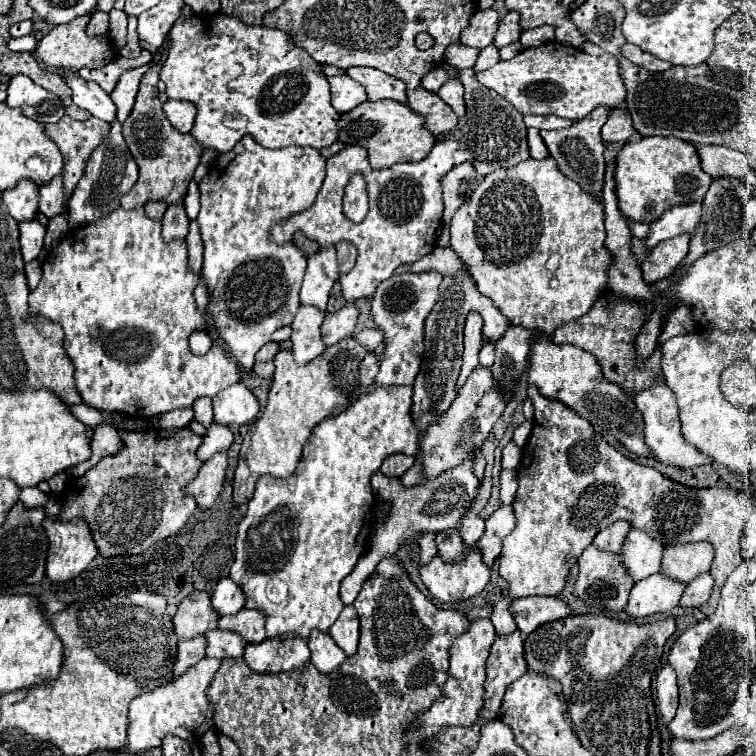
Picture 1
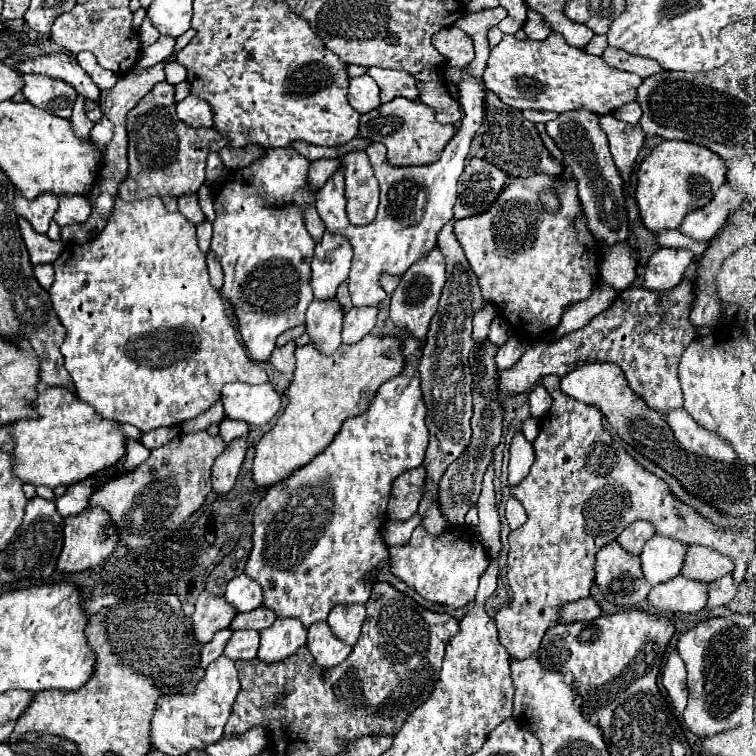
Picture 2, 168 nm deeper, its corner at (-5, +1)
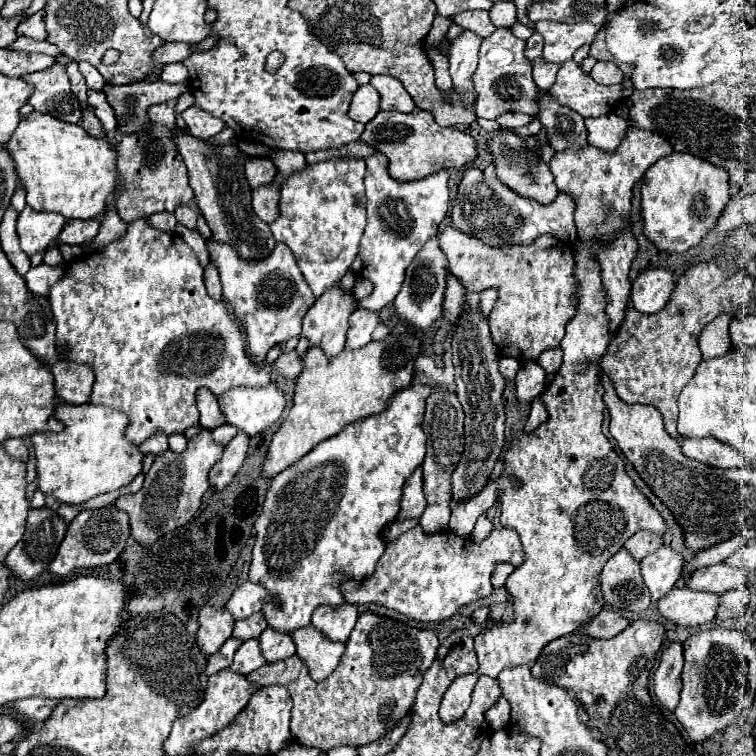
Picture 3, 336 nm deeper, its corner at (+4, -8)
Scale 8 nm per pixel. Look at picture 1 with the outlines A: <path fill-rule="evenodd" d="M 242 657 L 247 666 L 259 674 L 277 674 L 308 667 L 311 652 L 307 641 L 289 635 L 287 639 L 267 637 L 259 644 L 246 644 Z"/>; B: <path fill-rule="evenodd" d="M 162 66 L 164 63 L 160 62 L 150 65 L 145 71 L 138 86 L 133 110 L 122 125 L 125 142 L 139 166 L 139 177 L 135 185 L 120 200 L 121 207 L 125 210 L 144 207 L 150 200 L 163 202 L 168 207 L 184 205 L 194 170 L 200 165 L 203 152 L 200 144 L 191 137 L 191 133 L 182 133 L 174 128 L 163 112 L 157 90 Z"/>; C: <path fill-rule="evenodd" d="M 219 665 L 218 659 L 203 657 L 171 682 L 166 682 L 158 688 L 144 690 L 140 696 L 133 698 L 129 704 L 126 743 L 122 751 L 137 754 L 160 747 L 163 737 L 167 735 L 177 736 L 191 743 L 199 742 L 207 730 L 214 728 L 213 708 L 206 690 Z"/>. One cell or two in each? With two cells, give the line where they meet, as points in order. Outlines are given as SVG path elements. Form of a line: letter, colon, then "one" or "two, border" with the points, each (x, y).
A: one
B: one
C: one

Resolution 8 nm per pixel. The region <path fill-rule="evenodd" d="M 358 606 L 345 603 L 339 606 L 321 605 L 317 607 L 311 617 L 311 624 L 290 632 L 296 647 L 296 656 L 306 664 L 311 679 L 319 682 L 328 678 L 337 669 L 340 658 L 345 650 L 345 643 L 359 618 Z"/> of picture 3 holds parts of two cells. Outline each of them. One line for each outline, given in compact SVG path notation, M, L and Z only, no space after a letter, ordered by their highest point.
M345 603L339 606L321 605L311 617L311 624L332 642L345 644L359 618L358 606Z
M309 624L290 632L296 647L296 656L306 664L311 679L319 682L328 678L337 669L345 644L332 642Z

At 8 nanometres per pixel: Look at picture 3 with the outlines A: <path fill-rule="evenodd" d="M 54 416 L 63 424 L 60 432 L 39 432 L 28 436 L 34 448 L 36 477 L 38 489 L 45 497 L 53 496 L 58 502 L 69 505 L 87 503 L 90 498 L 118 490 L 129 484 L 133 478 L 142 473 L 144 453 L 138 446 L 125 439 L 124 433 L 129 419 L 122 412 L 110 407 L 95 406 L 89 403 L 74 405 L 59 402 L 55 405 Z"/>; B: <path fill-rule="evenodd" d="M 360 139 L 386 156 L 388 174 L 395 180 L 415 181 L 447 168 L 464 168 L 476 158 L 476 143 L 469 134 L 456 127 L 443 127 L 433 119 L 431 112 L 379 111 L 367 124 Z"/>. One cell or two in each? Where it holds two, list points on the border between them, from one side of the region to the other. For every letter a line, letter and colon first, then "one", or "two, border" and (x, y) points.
A: one
B: one

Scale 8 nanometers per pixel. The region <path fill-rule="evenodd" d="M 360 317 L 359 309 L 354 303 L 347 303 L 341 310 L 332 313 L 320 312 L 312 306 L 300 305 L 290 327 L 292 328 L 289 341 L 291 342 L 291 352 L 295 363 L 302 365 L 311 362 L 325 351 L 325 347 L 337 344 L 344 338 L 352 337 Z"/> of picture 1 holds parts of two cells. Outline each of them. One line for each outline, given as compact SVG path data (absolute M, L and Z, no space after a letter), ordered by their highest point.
M347 303L336 312L326 313L320 326L321 340L325 346L337 344L344 338L352 337L358 317L360 317L359 309L354 306L354 303Z
M300 305L290 324L290 349L295 363L307 364L325 351L320 331L325 315L326 312L320 312L317 308Z

